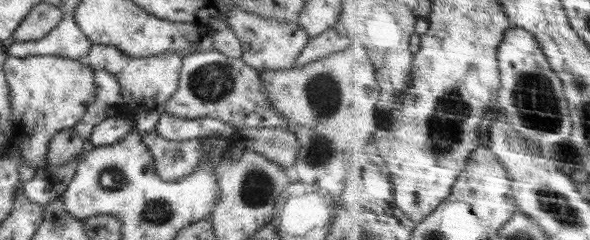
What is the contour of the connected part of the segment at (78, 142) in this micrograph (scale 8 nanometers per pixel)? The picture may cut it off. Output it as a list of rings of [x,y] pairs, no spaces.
[[[74,127],[64,128],[56,133],[48,143],[47,162],[62,166],[64,163],[72,162],[76,155],[86,150],[87,143],[82,136],[74,130]]]

